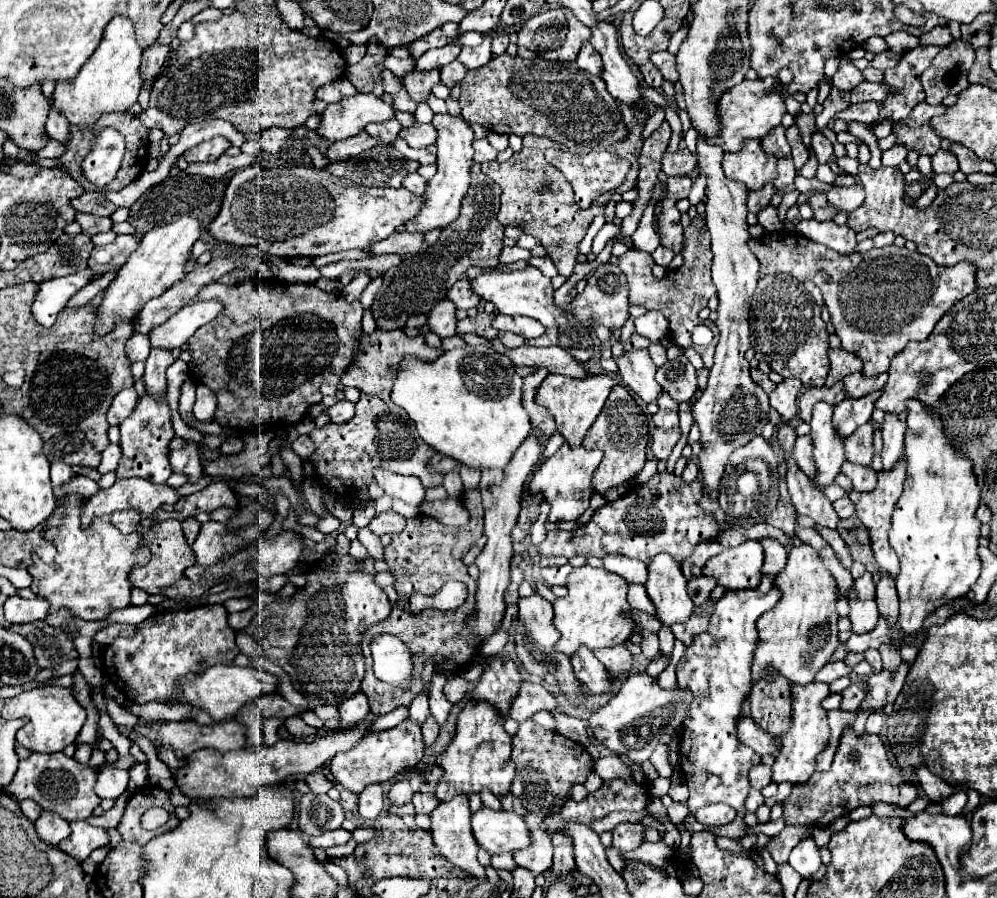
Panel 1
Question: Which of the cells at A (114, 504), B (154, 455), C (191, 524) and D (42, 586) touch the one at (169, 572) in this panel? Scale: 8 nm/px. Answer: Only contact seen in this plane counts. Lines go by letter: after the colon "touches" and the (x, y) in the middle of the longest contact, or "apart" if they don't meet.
A: touches (133, 508)
B: apart
C: touches (184, 535)
D: touches (142, 543)

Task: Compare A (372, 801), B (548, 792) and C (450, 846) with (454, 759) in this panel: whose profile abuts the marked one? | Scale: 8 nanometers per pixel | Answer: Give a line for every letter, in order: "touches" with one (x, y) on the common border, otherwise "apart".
A: apart
B: touches (513, 763)
C: touches (454, 794)

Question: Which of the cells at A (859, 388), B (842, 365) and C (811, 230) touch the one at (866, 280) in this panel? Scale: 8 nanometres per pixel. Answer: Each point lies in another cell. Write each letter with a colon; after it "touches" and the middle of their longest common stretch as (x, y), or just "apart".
A: touches (871, 376)
B: touches (855, 354)
C: touches (823, 244)

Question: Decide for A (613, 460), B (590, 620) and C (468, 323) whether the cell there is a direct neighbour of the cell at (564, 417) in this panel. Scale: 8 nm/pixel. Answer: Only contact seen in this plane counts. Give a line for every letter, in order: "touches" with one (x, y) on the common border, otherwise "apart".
A: touches (599, 414)
B: apart
C: apart

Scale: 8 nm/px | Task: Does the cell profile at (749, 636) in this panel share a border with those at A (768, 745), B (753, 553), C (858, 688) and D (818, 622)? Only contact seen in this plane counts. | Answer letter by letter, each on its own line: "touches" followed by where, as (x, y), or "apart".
A: touches (742, 742)
B: touches (746, 588)
C: apart
D: touches (757, 629)

